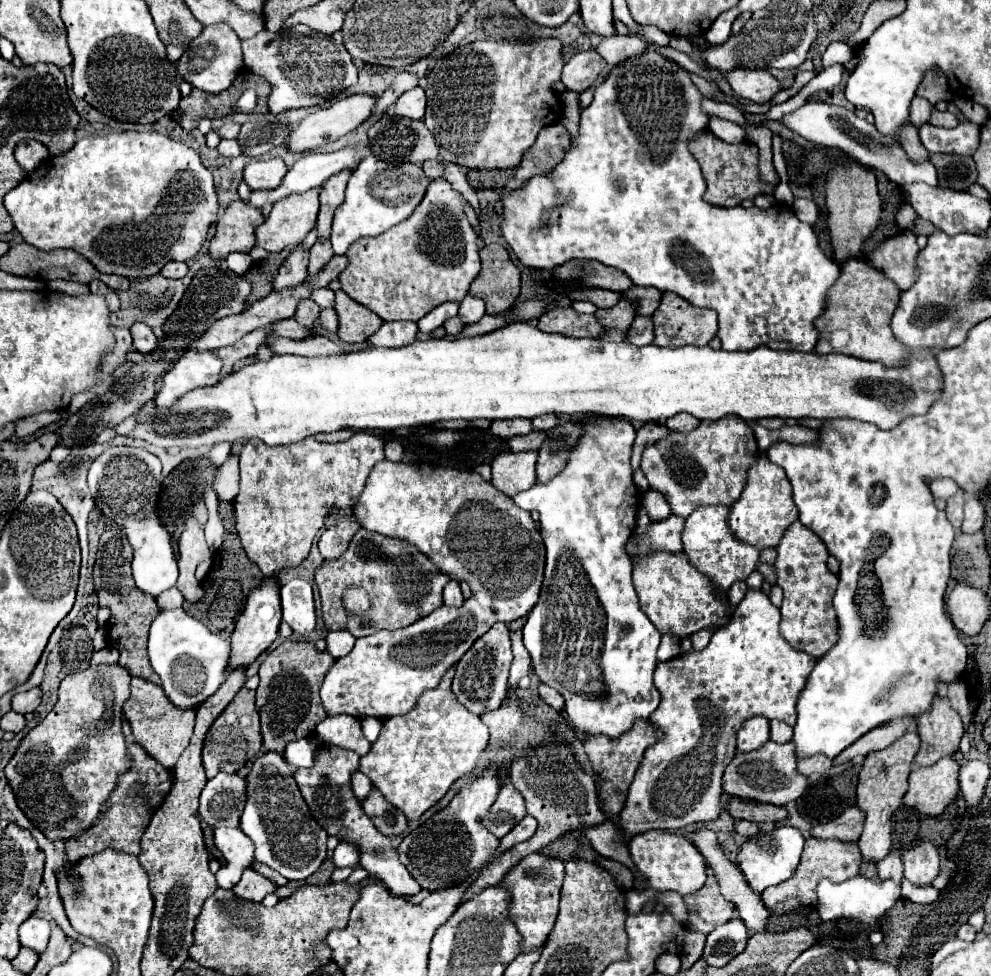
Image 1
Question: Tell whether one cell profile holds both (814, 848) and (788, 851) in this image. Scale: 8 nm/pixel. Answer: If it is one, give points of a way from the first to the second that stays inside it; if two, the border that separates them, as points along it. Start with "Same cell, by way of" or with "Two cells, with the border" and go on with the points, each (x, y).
Two cells, with the border (761, 894), (766, 888), (778, 886), (778, 884), (791, 879), (796, 873), (805, 840)

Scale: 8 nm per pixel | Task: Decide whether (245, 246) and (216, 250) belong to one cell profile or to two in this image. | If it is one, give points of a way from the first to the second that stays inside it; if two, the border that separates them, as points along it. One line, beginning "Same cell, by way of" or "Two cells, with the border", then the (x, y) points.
Same cell, by way of (230, 245)

